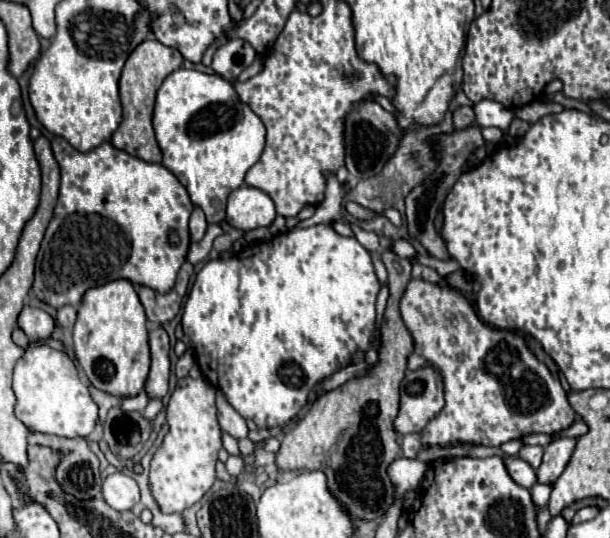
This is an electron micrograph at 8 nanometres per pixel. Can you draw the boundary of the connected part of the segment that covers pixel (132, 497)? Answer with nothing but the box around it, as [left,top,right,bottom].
[103,471,139,511]

